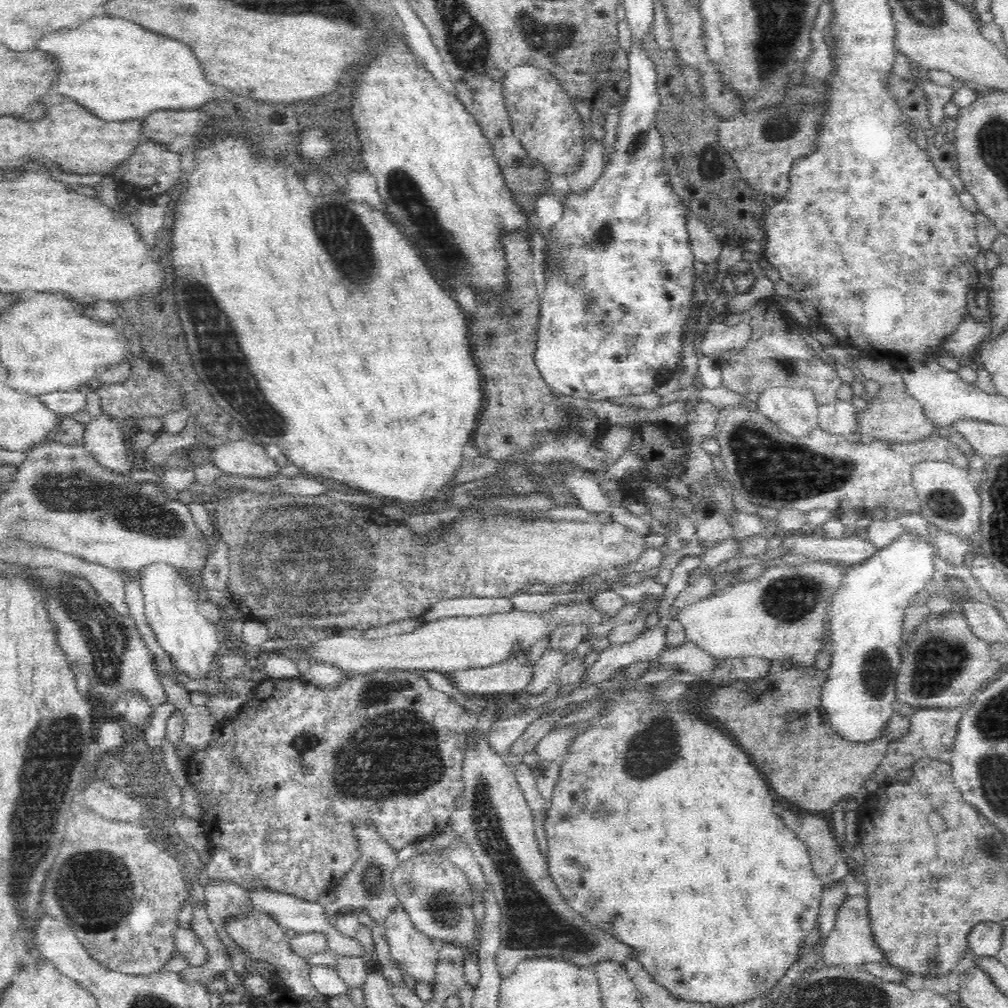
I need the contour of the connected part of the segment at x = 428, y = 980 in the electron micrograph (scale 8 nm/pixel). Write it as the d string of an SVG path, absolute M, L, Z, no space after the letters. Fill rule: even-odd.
M400 906L384 922L385 935L391 957L404 974L430 985L436 980L438 947L420 934L407 919L406 911Z

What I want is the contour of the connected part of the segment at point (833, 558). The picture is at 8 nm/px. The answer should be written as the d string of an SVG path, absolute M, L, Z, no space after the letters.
M809 531L801 536L791 535L781 545L788 553L808 554L818 556L822 560L843 564L845 567L862 564L864 560L872 558L879 550L863 536L842 536L840 539L820 538Z

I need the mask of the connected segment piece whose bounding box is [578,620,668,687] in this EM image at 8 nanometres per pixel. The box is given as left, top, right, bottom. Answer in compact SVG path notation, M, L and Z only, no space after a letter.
M662 620L656 626L645 628L644 632L632 642L622 642L612 646L608 644L592 666L585 670L578 686L597 684L614 675L618 668L625 668L638 662L650 662L658 658L666 650L668 644L666 634L668 628Z

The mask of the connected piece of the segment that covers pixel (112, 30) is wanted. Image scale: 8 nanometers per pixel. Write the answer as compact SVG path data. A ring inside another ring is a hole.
M94 16L76 28L42 36L34 50L46 52L58 66L50 92L68 96L105 121L141 119L158 109L197 110L208 98L212 102L227 94L204 80L187 44L156 35L130 20Z

